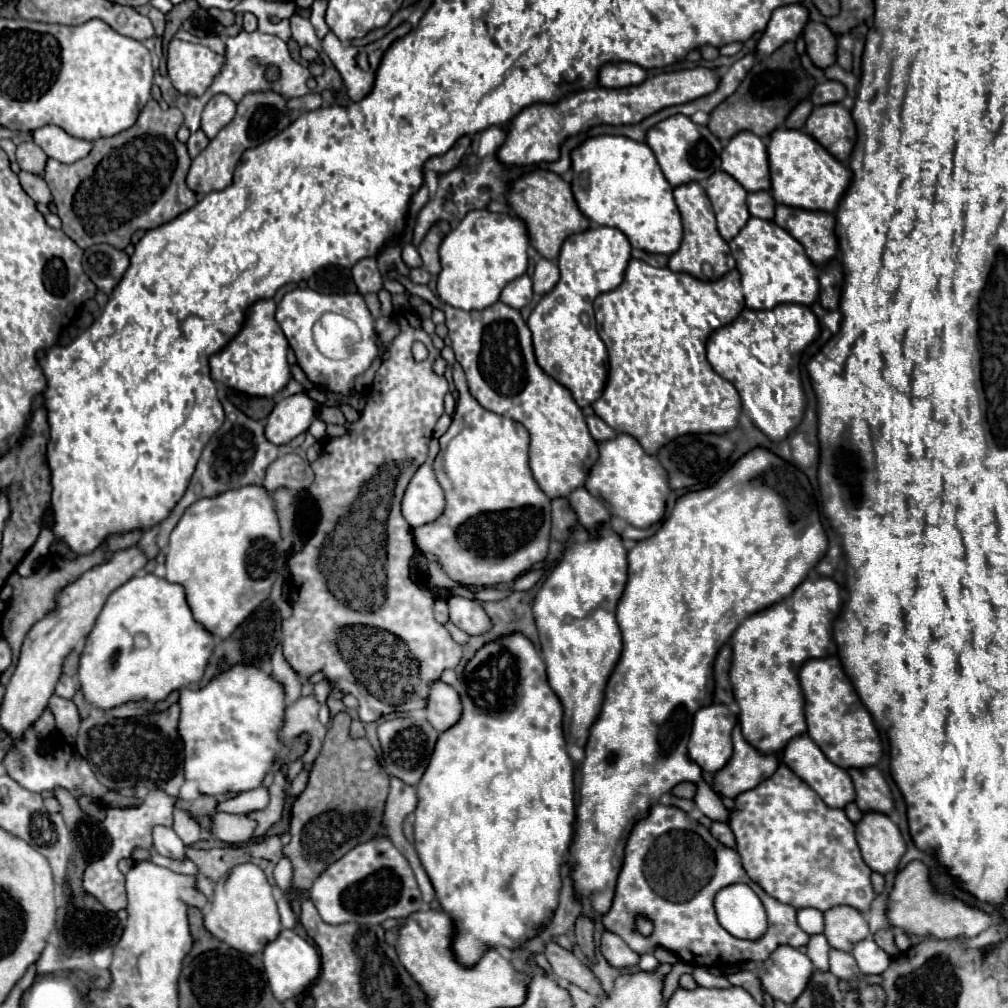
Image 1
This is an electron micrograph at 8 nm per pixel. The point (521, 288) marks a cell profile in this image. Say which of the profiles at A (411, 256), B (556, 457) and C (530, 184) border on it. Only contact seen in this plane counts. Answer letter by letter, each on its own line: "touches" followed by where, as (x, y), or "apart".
A: apart
B: touches (509, 305)
C: apart

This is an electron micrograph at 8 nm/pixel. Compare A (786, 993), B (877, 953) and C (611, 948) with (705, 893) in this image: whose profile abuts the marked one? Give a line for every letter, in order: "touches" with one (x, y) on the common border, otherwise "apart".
A: touches (775, 949)
B: apart
C: touches (623, 940)

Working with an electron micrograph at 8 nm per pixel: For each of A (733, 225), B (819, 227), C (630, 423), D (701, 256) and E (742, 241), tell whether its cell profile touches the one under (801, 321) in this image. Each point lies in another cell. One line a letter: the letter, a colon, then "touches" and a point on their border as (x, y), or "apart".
A: apart
B: apart
C: touches (715, 370)
D: apart
E: touches (778, 305)

